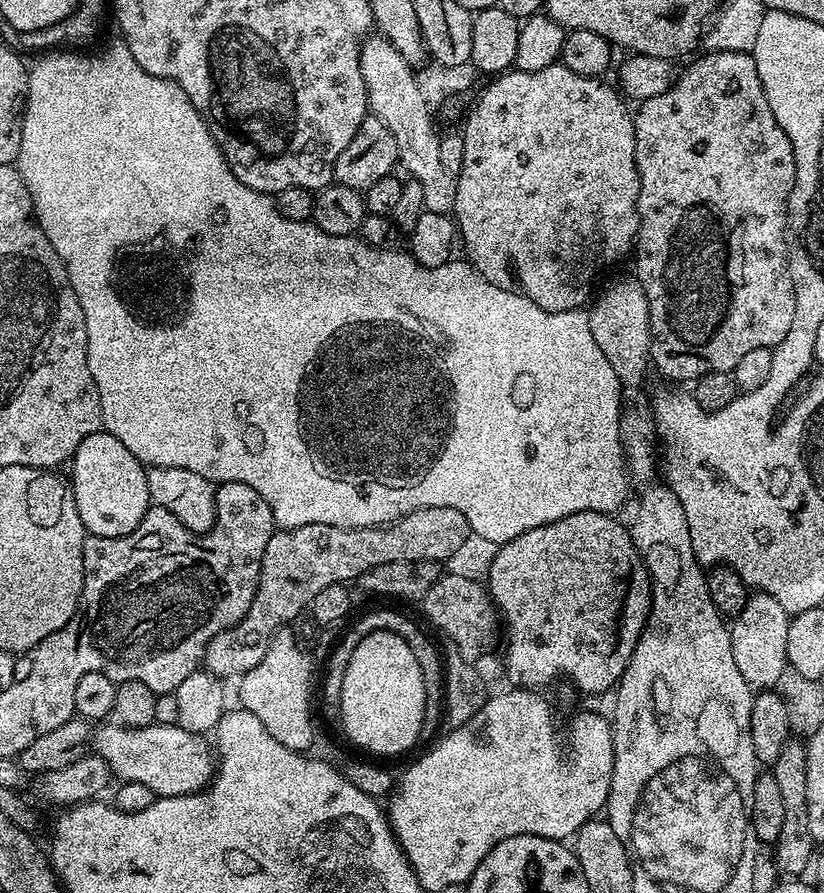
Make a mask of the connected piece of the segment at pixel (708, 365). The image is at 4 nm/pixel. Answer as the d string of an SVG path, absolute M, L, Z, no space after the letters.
M705 51L705 56L697 55L691 61L692 65L684 73L677 75L673 79L672 85L666 90L666 94L658 94L649 100L639 101L638 107L634 112L634 134L636 135L636 165L640 175L640 197L638 198L638 210L640 211L640 229L636 232L634 241L634 257L636 256L635 279L639 280L642 290L648 299L650 306L650 330L652 331L652 354L650 357L654 368L657 368L662 375L668 380L689 380L695 382L701 376L711 372L732 372L738 366L740 359L744 357L749 350L758 350L759 348L776 347L782 338L786 338L787 332L790 331L790 322L794 322L794 290L790 282L788 273L788 247L784 232L788 228L788 199L790 190L794 190L794 150L790 150L790 138L786 138L786 133L782 131L782 126L774 118L774 110L770 110L770 102L766 102L766 90L762 90L762 78L758 78L758 66L754 62L751 52L717 52Z

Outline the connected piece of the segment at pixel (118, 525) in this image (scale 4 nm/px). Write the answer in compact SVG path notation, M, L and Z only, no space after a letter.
M101 430L82 438L82 446L72 455L71 468L70 487L87 535L118 538L142 522L150 507L146 468L114 434Z

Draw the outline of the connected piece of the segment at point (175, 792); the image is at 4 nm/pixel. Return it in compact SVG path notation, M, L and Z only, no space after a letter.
M108 722L95 729L90 744L95 755L110 766L117 781L142 782L142 786L150 786L159 798L185 796L208 787L214 775L214 748L206 741L203 735L190 733L178 724L154 723L145 728L125 728L119 722Z

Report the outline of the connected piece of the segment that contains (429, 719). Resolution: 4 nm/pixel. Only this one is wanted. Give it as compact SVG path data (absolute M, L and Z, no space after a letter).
M380 608L377 612L366 613L361 620L354 620L355 619L351 621L351 624L353 623L352 629L350 629L341 640L339 637L339 639L335 641L334 647L327 657L326 671L322 676L322 690L324 688L325 702L332 704L332 706L339 705L340 695L342 694L342 678L346 674L346 666L350 662L350 654L354 654L354 646L358 646L358 642L362 642L362 638L366 638L366 634L370 634L371 632L393 632L401 636L401 638L407 642L410 646L410 650L414 650L414 658L418 658L418 666L422 670L424 685L428 691L428 697L426 698L426 715L422 722L422 736L425 741L427 739L428 742L435 741L438 733L441 731L440 720L442 724L442 717L445 715L444 666L442 663L441 649L438 650L432 645L431 638L428 637L410 617L403 616L402 613L395 612L392 608Z

